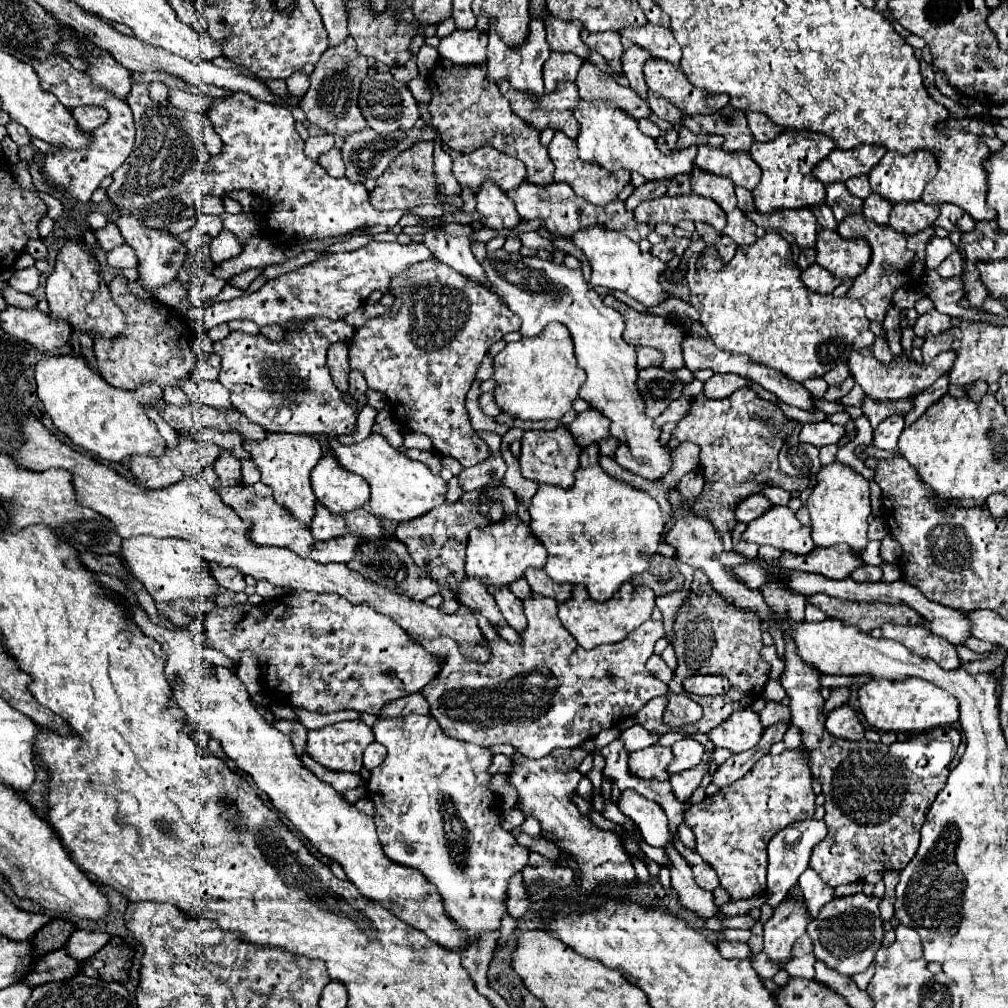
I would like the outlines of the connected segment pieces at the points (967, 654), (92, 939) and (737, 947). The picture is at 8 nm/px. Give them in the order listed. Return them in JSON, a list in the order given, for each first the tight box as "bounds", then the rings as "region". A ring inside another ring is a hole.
[{"bounds":[956,645,996,665],"region":[[[959,645],[956,647],[956,649],[957,649],[960,664],[963,665],[970,661],[988,658],[996,650],[996,647],[994,648],[993,651],[986,652],[986,653],[975,653],[964,645]]]},{"bounds":[67,931,109,961],"region":[[[75,931],[67,943],[67,951],[77,957],[77,961],[89,959],[93,953],[103,949],[109,943],[109,933],[95,933],[95,931]]]},{"bounds":[717,935,751,957],"region":[[[723,935],[717,937],[717,949],[723,957],[749,957],[751,949],[747,947],[747,943],[737,943],[737,941],[727,941]]]}]

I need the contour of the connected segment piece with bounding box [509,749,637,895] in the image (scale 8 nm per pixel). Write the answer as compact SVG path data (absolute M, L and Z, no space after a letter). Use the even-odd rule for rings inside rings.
M555 749L555 753L539 759L539 761L527 761L521 753L515 753L513 773L509 773L511 785L519 791L519 807L525 815L533 815L541 821L541 829L551 831L555 837L551 839L559 849L565 851L563 861L559 865L569 865L575 875L581 875L581 893L589 895L595 891L597 883L603 881L615 881L625 883L635 879L635 869L631 865L629 855L623 849L623 843L617 835L593 827L589 819L585 819L579 809L571 803L571 795L575 793L581 773L577 771L577 765L587 757L589 753L585 749Z

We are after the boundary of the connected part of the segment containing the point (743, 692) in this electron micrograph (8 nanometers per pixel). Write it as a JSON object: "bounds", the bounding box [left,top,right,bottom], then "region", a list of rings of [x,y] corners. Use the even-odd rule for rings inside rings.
{"bounds":[669,571,771,733],"region":[[[695,571],[693,575],[689,597],[677,609],[671,645],[679,661],[679,667],[669,683],[671,693],[687,695],[689,699],[693,699],[695,703],[703,707],[703,717],[697,723],[693,723],[693,733],[707,733],[715,729],[725,719],[729,719],[733,711],[747,709],[761,697],[763,685],[769,679],[771,665],[761,659],[763,639],[761,639],[759,621],[755,621],[751,613],[739,613],[739,609],[731,609],[727,601],[719,601],[719,597],[711,593],[711,587],[707,585],[707,577],[703,577],[703,573],[699,571]],[[699,673],[721,675],[729,679],[731,683],[729,693],[717,695],[717,697],[699,697],[699,695],[685,693],[683,681]]]}

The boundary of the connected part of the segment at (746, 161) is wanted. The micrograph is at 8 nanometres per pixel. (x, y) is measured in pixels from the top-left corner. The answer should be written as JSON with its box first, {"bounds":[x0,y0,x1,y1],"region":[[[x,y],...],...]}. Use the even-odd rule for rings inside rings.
{"bounds":[695,145,761,189],"region":[[[701,145],[695,163],[707,169],[709,173],[727,177],[735,185],[745,189],[755,189],[755,185],[761,179],[761,167],[751,159],[747,151],[731,153],[731,151],[723,151],[721,147]]]}

